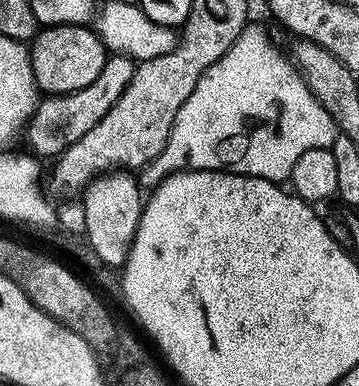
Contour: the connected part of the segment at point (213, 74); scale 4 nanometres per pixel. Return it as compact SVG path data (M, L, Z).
M254 22L247 23L240 38L196 82L196 90L188 94L188 102L180 106L180 114L172 122L172 134L164 150L151 164L146 165L144 175L150 186L157 186L174 172L208 170L209 172L235 172L241 176L255 176L275 182L289 181L292 166L304 150L333 148L339 135L333 118L324 110L307 86L301 72L276 45L266 32L261 32Z

